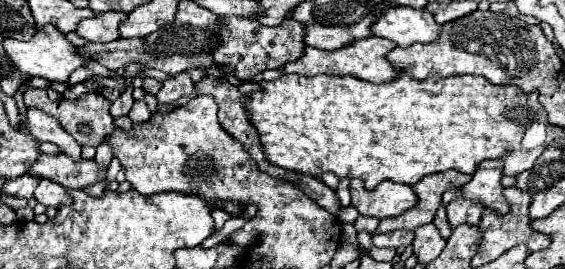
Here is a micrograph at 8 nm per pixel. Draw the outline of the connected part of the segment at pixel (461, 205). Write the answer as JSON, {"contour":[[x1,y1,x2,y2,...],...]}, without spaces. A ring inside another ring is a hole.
{"contour":[[453,199,453,203,447,205,447,219,449,219,449,225,451,229,463,225,463,223,469,223,469,225,477,225,479,219,481,219,481,211,485,207,477,201,471,201,471,199]]}

